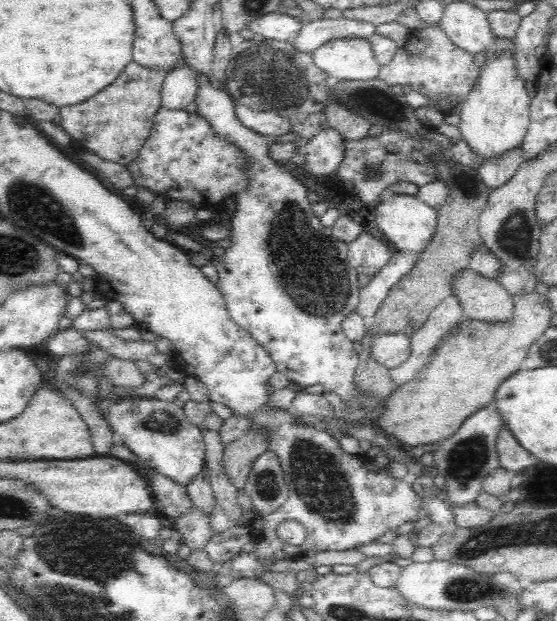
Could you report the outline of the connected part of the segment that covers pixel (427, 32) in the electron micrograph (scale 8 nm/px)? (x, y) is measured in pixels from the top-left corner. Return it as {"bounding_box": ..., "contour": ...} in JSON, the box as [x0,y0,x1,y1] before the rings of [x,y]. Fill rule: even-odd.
{"bounding_box":[378,24,481,115],"contour":[[[429,24],[409,31],[404,44],[401,47],[397,45],[393,59],[385,67],[380,68],[378,76],[390,86],[411,85],[411,89],[423,94],[429,100],[429,105],[432,105],[437,112],[446,115],[453,112],[453,109],[457,111],[457,107],[466,101],[477,83],[481,67],[475,64],[473,57],[474,54],[457,47],[441,29],[440,24]]]}

